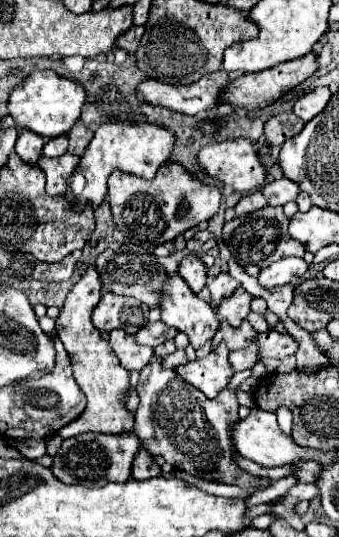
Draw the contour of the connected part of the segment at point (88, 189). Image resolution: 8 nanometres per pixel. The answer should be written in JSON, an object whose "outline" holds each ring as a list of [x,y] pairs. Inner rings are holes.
{"outline":[[[105,123],[95,131],[95,137],[91,139],[89,147],[85,149],[79,171],[83,171],[87,183],[79,199],[89,199],[93,207],[97,207],[105,195],[107,195],[107,177],[111,171],[121,169],[127,173],[133,173],[137,177],[153,179],[157,169],[169,161],[173,151],[173,133],[169,129],[161,129],[159,125],[129,125],[129,123]]]}

